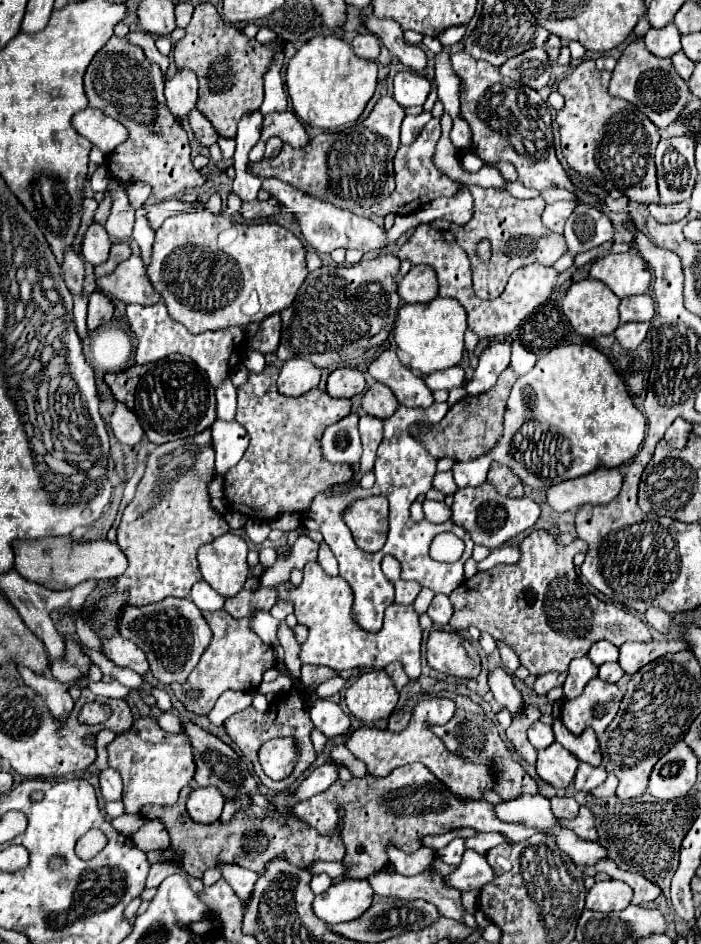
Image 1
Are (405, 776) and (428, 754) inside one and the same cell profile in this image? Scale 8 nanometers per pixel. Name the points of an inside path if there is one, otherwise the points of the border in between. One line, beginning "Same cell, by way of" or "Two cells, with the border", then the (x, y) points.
Two cells, with the border (367, 773), (383, 777), (388, 776), (395, 768), (405, 766), (405, 764), (421, 763), (439, 778), (440, 783), (446, 784), (451, 792), (462, 798)

